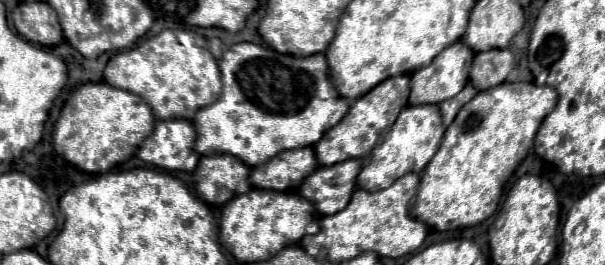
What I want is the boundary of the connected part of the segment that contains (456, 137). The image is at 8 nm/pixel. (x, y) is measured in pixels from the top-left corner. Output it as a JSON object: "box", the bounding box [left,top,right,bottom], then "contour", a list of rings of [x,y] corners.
{"box":[415,82,555,230],"contour":[[[505,82],[469,100],[447,128],[437,154],[421,172],[415,198],[417,220],[435,230],[453,230],[475,226],[493,216],[505,182],[525,160],[541,120],[555,104],[555,88],[531,82]]]}

